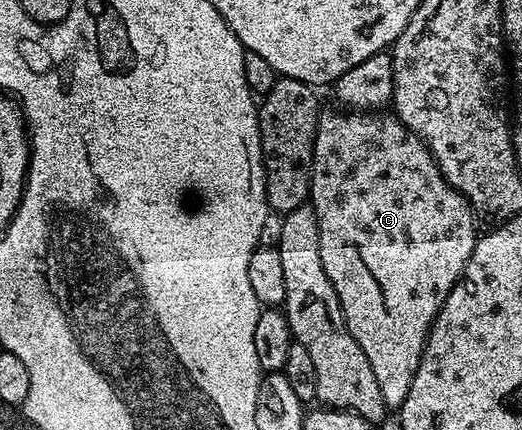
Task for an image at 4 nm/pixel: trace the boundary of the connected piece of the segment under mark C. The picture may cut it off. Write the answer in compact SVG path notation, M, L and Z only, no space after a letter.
M365 110L337 111L341 112L333 112L330 116L322 115L318 119L315 134L313 181L309 187L309 200L319 222L319 258L323 258L323 270L327 270L327 278L331 278L331 286L335 286L335 294L339 294L339 306L343 306L343 318L347 322L347 330L351 330L351 338L359 342L359 350L367 354L367 362L371 362L371 370L375 370L375 378L379 381L379 391L383 393L386 409L397 410L410 393L411 382L415 382L415 370L419 370L421 355L431 326L437 317L437 311L443 306L447 294L451 294L455 282L461 277L462 270L471 258L471 250L477 245L478 221L466 200L455 189L450 188L443 178L435 158L427 150L424 142L414 132L410 132L407 126L403 126L396 115L381 116L385 114L370 114Z

